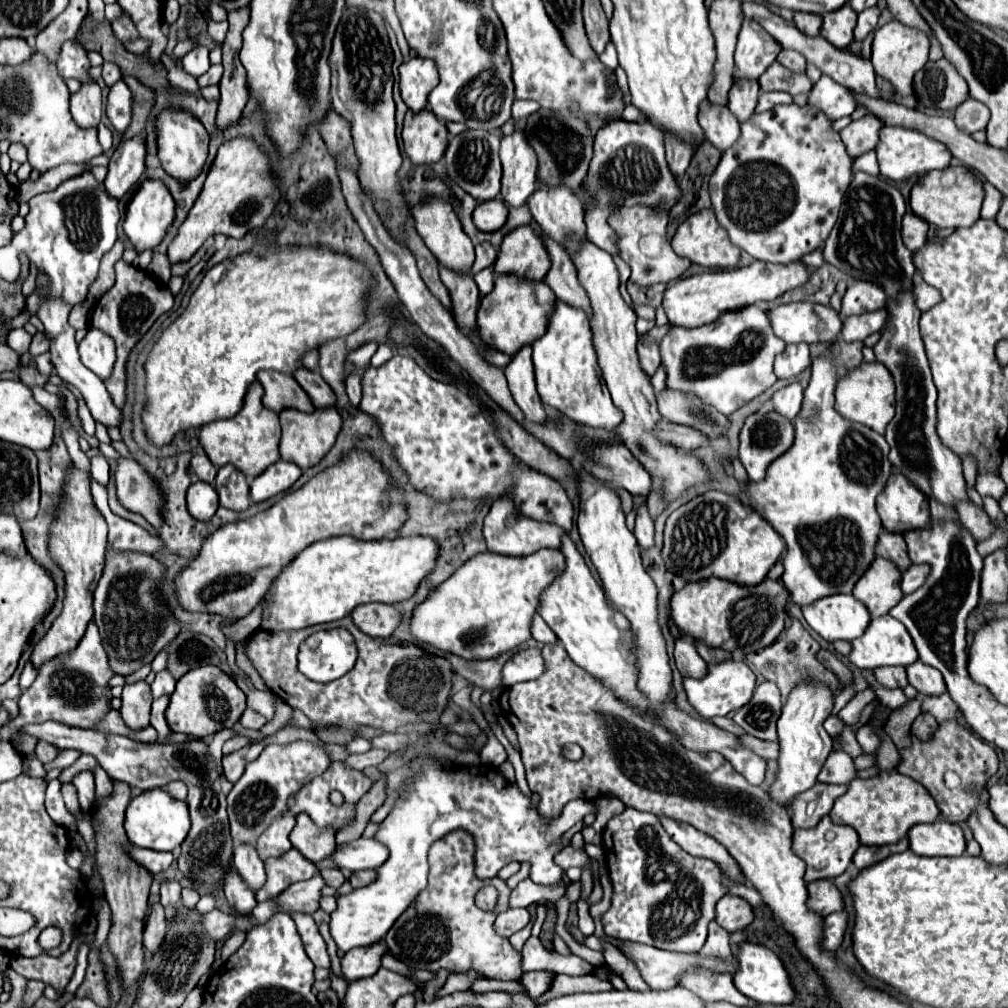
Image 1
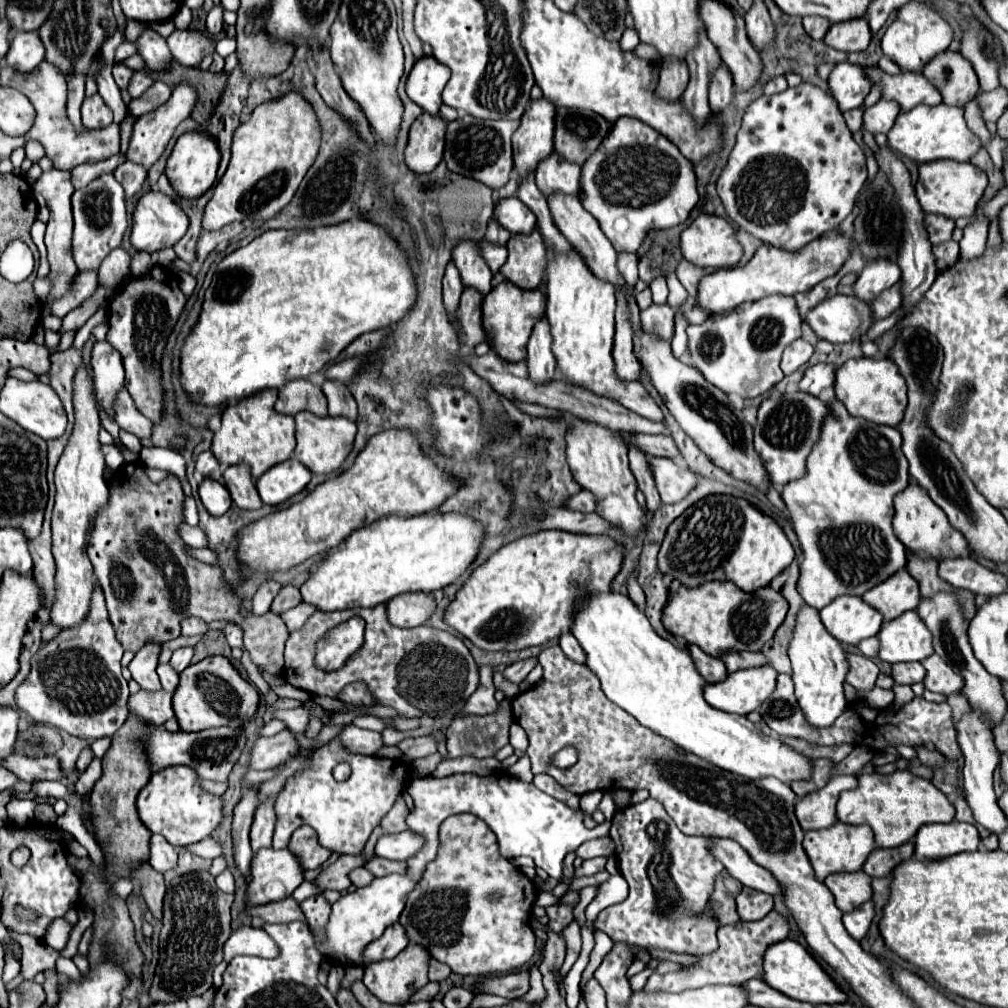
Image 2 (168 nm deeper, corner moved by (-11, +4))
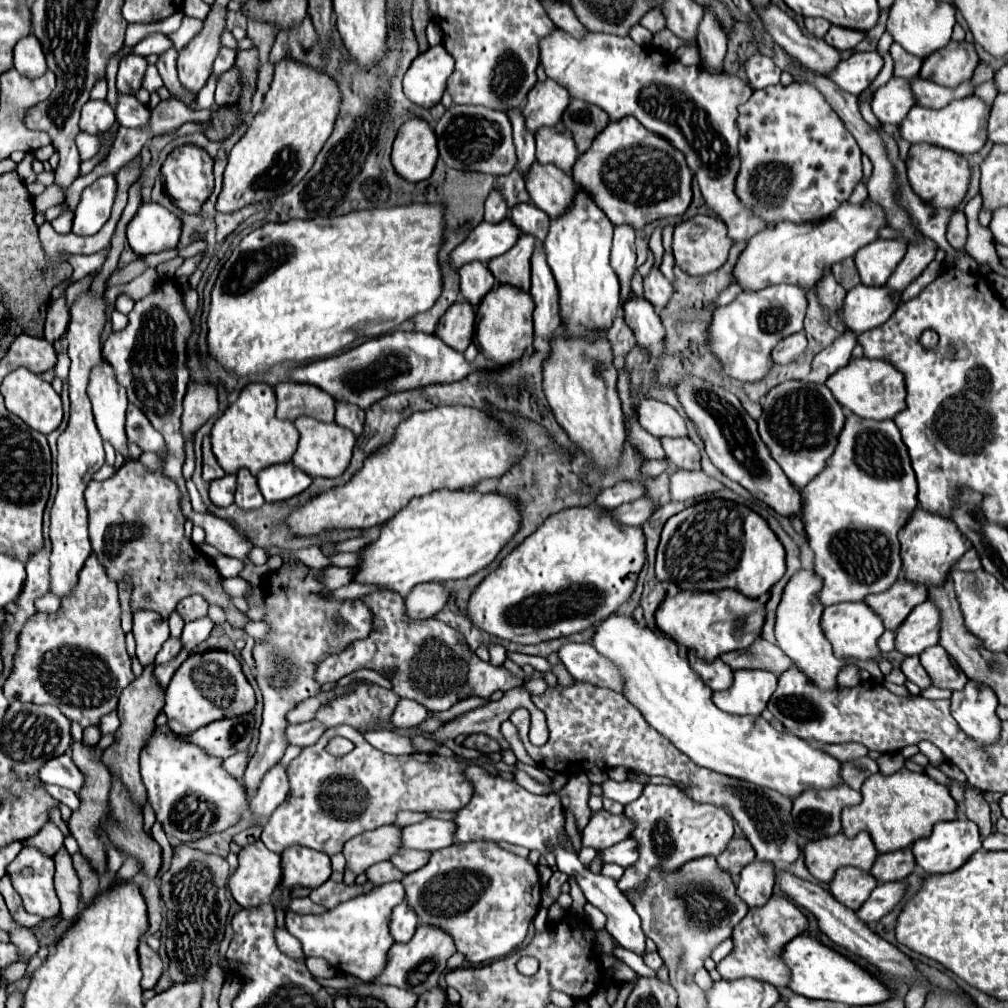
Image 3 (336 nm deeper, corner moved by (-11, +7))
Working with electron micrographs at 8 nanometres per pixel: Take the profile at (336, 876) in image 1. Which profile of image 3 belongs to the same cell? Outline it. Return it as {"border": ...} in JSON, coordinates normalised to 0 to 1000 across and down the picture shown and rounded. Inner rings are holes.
{"border":[[[375,855],[363,863],[363,869],[369,877],[375,879],[375,877],[383,877],[389,873],[399,873],[401,867],[397,863],[393,863],[387,855]]]}

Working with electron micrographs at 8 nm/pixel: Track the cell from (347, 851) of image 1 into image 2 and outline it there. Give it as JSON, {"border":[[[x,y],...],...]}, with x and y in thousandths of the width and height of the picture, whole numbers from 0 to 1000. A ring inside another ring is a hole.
{"border":[[[399,824],[391,828],[381,828],[373,836],[373,848],[391,852],[391,854],[403,854],[411,850],[421,838],[421,830],[411,824]]]}

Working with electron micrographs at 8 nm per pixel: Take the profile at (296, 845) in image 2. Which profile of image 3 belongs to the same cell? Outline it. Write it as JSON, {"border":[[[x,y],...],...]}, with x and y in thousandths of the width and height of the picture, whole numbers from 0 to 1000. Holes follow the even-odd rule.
{"border":[[[290,839],[280,845],[280,879],[313,881],[321,877],[327,867],[327,851],[315,843]]]}

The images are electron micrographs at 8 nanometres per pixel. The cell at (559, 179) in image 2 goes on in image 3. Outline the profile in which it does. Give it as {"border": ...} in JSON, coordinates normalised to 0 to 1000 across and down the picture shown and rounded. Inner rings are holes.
{"border":[[[560,123],[550,127],[538,127],[532,131],[532,159],[536,163],[550,163],[560,171],[565,171],[573,157],[573,149]]]}

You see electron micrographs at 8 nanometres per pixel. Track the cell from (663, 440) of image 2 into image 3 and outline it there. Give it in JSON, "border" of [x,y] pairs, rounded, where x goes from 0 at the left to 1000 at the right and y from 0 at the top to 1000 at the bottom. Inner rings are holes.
{"border":[[[655,435],[661,454],[679,466],[694,466],[694,448],[685,435]]]}

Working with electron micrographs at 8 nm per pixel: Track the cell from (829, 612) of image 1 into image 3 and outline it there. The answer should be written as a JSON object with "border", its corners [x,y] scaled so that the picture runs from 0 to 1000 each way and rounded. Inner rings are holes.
{"border":[[[835,597],[835,599],[825,599],[817,603],[815,609],[815,625],[819,633],[827,641],[829,651],[843,651],[843,653],[871,653],[871,643],[869,637],[877,629],[875,615],[859,601],[859,597]]]}

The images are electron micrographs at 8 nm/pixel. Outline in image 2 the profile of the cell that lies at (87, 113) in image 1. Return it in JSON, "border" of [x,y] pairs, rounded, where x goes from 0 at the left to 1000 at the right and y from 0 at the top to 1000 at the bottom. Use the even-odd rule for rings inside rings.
{"border":[[[93,94],[83,98],[81,102],[81,122],[85,128],[103,128],[111,122],[109,106],[101,100],[101,96]]]}

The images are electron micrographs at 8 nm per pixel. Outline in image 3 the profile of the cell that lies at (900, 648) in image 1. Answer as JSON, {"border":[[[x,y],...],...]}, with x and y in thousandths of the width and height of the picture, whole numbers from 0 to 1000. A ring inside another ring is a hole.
{"border":[[[921,595],[911,599],[895,621],[887,627],[887,645],[897,651],[913,651],[919,643],[931,639],[933,631],[933,609]]]}

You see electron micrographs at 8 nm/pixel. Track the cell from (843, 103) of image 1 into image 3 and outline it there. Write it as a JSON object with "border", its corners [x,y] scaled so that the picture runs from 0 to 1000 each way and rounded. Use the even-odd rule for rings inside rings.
{"border":[[[853,52],[853,54],[845,54],[841,60],[835,60],[827,71],[821,73],[823,79],[829,81],[831,87],[853,95],[855,89],[859,89],[865,79],[871,75],[871,71],[875,69],[875,58],[871,56],[871,52]]]}

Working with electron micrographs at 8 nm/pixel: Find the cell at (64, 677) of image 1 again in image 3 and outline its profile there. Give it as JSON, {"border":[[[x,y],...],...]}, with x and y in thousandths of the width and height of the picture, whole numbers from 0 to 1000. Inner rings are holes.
{"border":[[[91,550],[77,573],[71,591],[54,611],[36,607],[18,633],[14,667],[6,675],[6,692],[34,698],[52,698],[81,722],[97,720],[99,712],[113,706],[121,685],[133,675],[129,651],[119,623],[117,583]]]}

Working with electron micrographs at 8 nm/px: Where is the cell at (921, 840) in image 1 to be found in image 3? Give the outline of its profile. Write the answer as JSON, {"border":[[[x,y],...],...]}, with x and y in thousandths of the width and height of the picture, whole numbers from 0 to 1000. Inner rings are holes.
{"border":[[[942,813],[927,817],[927,823],[921,831],[913,831],[907,835],[905,845],[909,857],[915,859],[921,867],[938,867],[952,861],[968,843],[974,841],[974,833],[970,827],[970,819],[962,813]]]}

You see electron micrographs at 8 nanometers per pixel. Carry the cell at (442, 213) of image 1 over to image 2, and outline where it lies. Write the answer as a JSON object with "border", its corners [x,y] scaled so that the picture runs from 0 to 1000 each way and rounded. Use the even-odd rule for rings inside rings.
{"border":[[[464,239],[464,241],[454,243],[448,251],[448,257],[454,263],[460,285],[468,285],[478,293],[486,291],[486,287],[488,287],[488,283],[486,283],[488,269],[482,263],[482,259],[478,257],[478,253],[474,251],[474,245],[470,241]]]}

